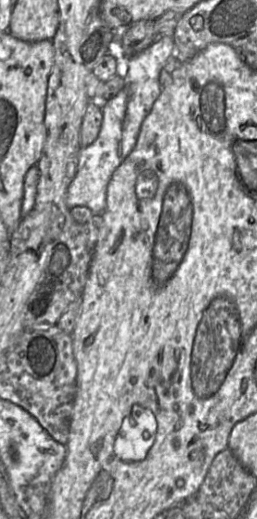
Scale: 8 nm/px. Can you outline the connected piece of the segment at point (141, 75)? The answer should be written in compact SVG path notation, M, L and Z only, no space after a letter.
M165 32L144 51L131 58L124 58L125 85L108 100L98 102L102 112L101 125L96 139L79 151L75 175L66 190L65 202L68 207L87 207L95 216L104 212L109 181L134 148L142 122L161 92L163 86L159 75L164 63L175 57L175 51L172 51L173 32Z

